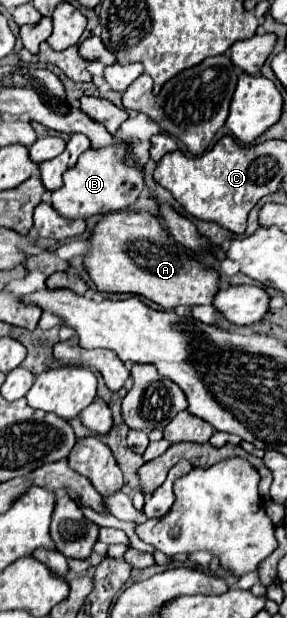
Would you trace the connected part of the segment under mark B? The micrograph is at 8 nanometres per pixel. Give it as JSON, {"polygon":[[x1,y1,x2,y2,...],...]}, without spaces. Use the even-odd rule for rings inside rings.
{"polygon":[[121,141,103,149,87,149,75,167,65,171,65,185,51,195,53,209,67,219,87,219,129,209,143,191,143,167,149,161,149,141],[127,155,133,163,127,163]]}

